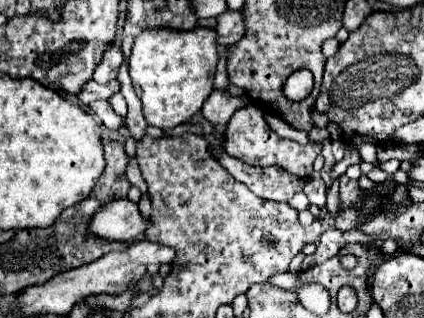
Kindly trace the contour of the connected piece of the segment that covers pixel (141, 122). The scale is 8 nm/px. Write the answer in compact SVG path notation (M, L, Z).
M124 62L122 68L120 68L120 74L118 74L118 80L122 84L122 96L126 98L128 102L128 116L126 116L126 126L130 130L130 136L134 140L140 140L144 138L146 134L146 128L148 128L148 122L144 120L142 116L142 108L140 108L140 98L136 96L134 88L132 88L132 80L130 80L130 74L128 74L128 64Z

